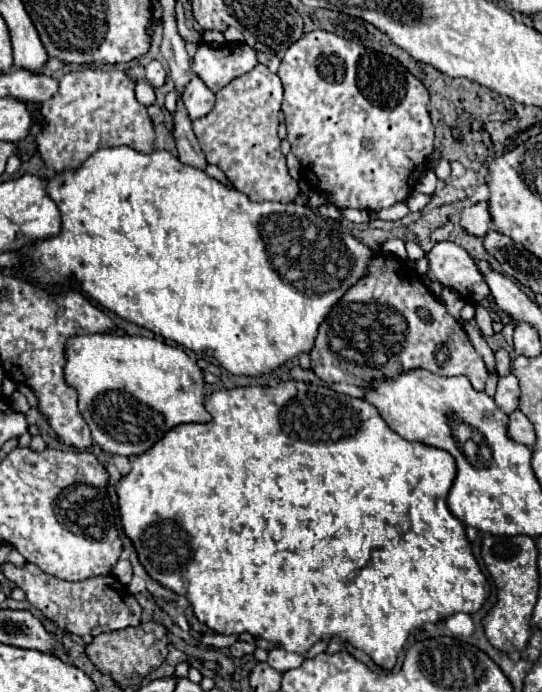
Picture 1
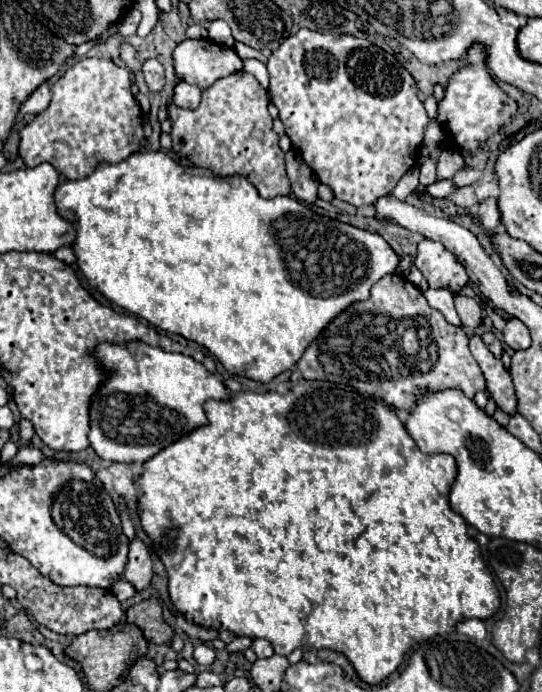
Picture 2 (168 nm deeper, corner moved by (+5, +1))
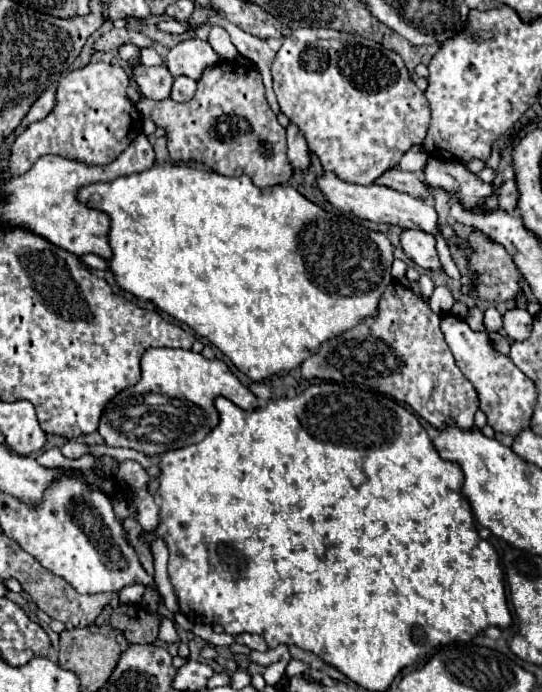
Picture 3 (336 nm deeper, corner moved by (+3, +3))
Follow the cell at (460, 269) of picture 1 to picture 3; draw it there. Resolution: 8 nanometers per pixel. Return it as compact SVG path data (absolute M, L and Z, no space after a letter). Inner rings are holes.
M407 228L401 232L399 236L401 248L405 250L405 254L421 268L431 268L437 270L441 268L437 250L435 250L435 238L431 234L425 234L423 230L413 230Z

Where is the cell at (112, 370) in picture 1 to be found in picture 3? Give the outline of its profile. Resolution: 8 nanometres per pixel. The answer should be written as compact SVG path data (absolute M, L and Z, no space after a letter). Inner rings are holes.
M149 348L141 360L141 380L135 386L123 390L115 400L107 404L99 422L99 434L109 446L135 448L137 452L143 452L147 456L159 456L175 448L191 446L201 442L219 424L219 414L213 406L217 396L229 398L243 410L255 410L259 406L257 396L239 382L239 378L229 370L223 360L207 360L193 350L181 348Z

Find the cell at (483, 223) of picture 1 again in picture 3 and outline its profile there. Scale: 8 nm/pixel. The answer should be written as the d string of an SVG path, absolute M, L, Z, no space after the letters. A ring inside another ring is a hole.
M515 180L503 182L503 186L499 188L499 194L497 194L499 208L505 210L505 212L513 212L515 206L517 206L517 200L519 200L519 194L517 194L517 184L515 184Z

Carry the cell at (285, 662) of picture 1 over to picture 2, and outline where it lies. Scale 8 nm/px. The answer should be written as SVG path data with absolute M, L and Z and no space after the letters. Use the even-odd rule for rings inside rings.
M253 640L253 646L251 646L253 650L255 650L255 654L257 654L257 658L271 658L275 652L273 652L273 648L271 648L271 644L267 642L267 640Z

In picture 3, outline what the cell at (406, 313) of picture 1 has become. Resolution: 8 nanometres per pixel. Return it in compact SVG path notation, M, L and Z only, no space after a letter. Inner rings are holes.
M393 282L383 294L377 318L363 320L361 324L347 330L345 334L325 342L317 354L309 356L301 364L301 374L307 380L323 378L335 382L349 380L355 384L365 384L373 390L379 390L395 398L399 404L407 404L409 408L413 408L415 414L431 422L437 430L443 430L449 420L455 422L455 426L461 430L473 430L473 414L479 408L479 400L473 384L461 374L449 346L443 340L439 328L439 316L421 298L417 298L407 286L399 282Z

